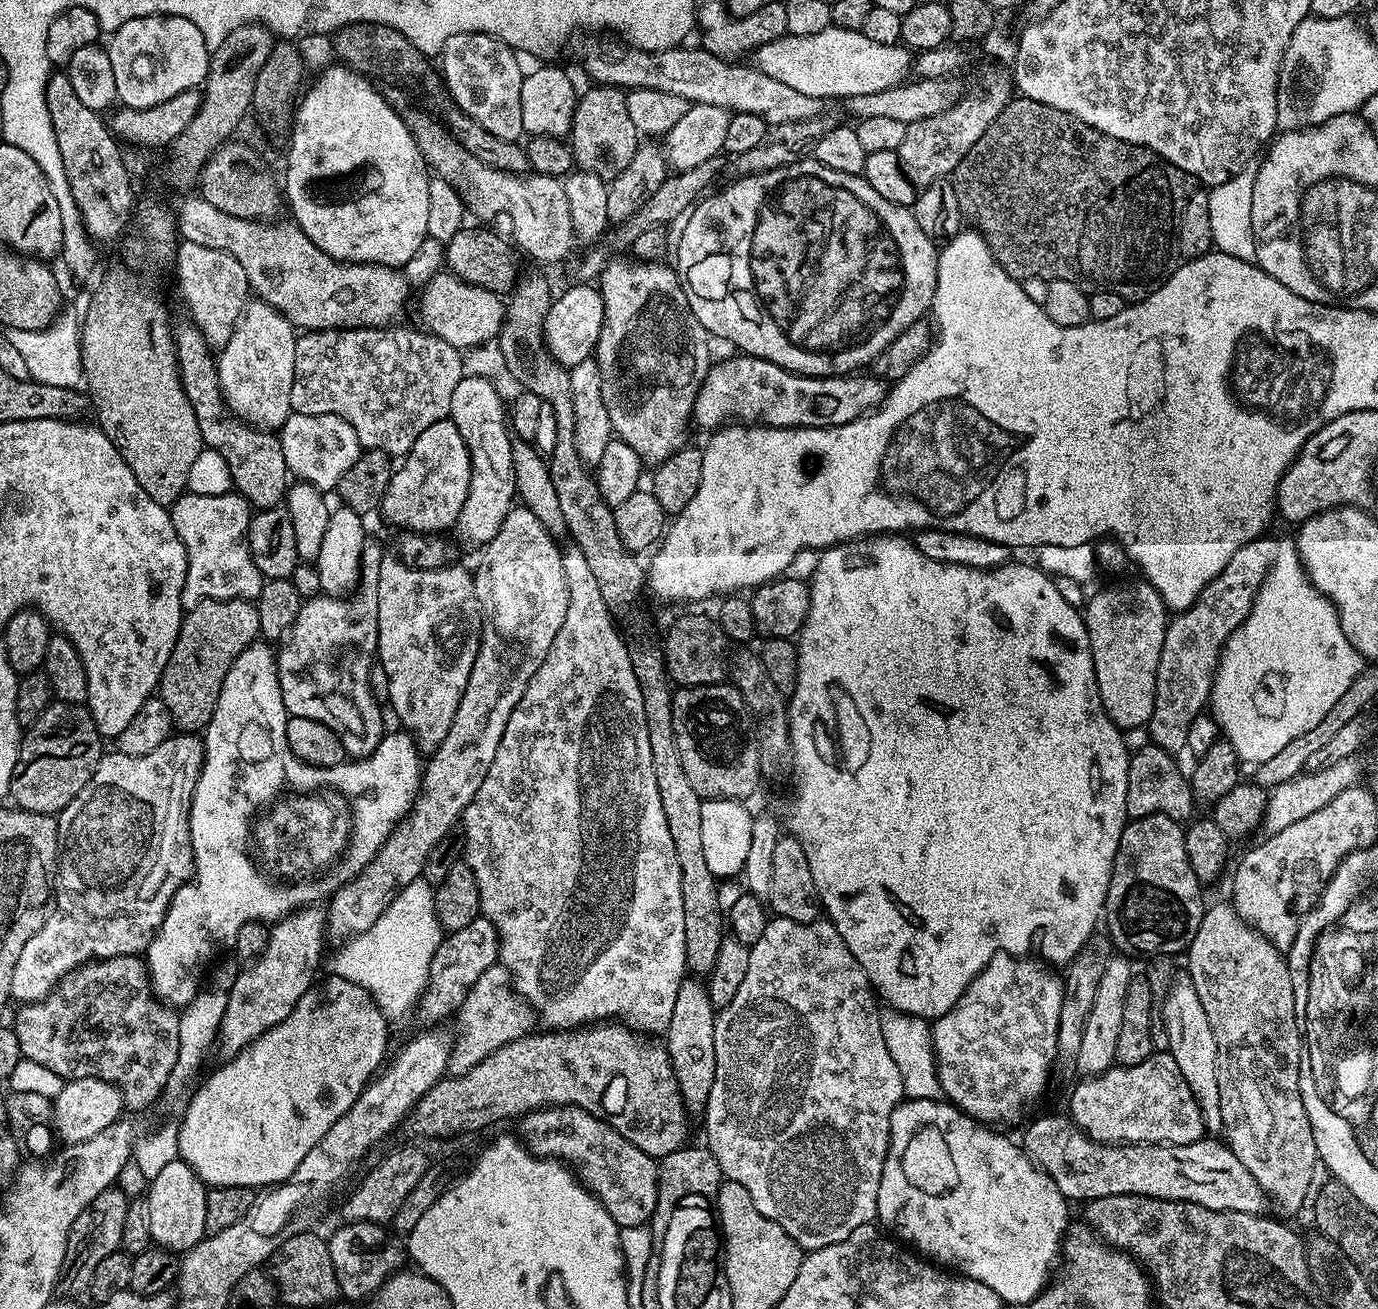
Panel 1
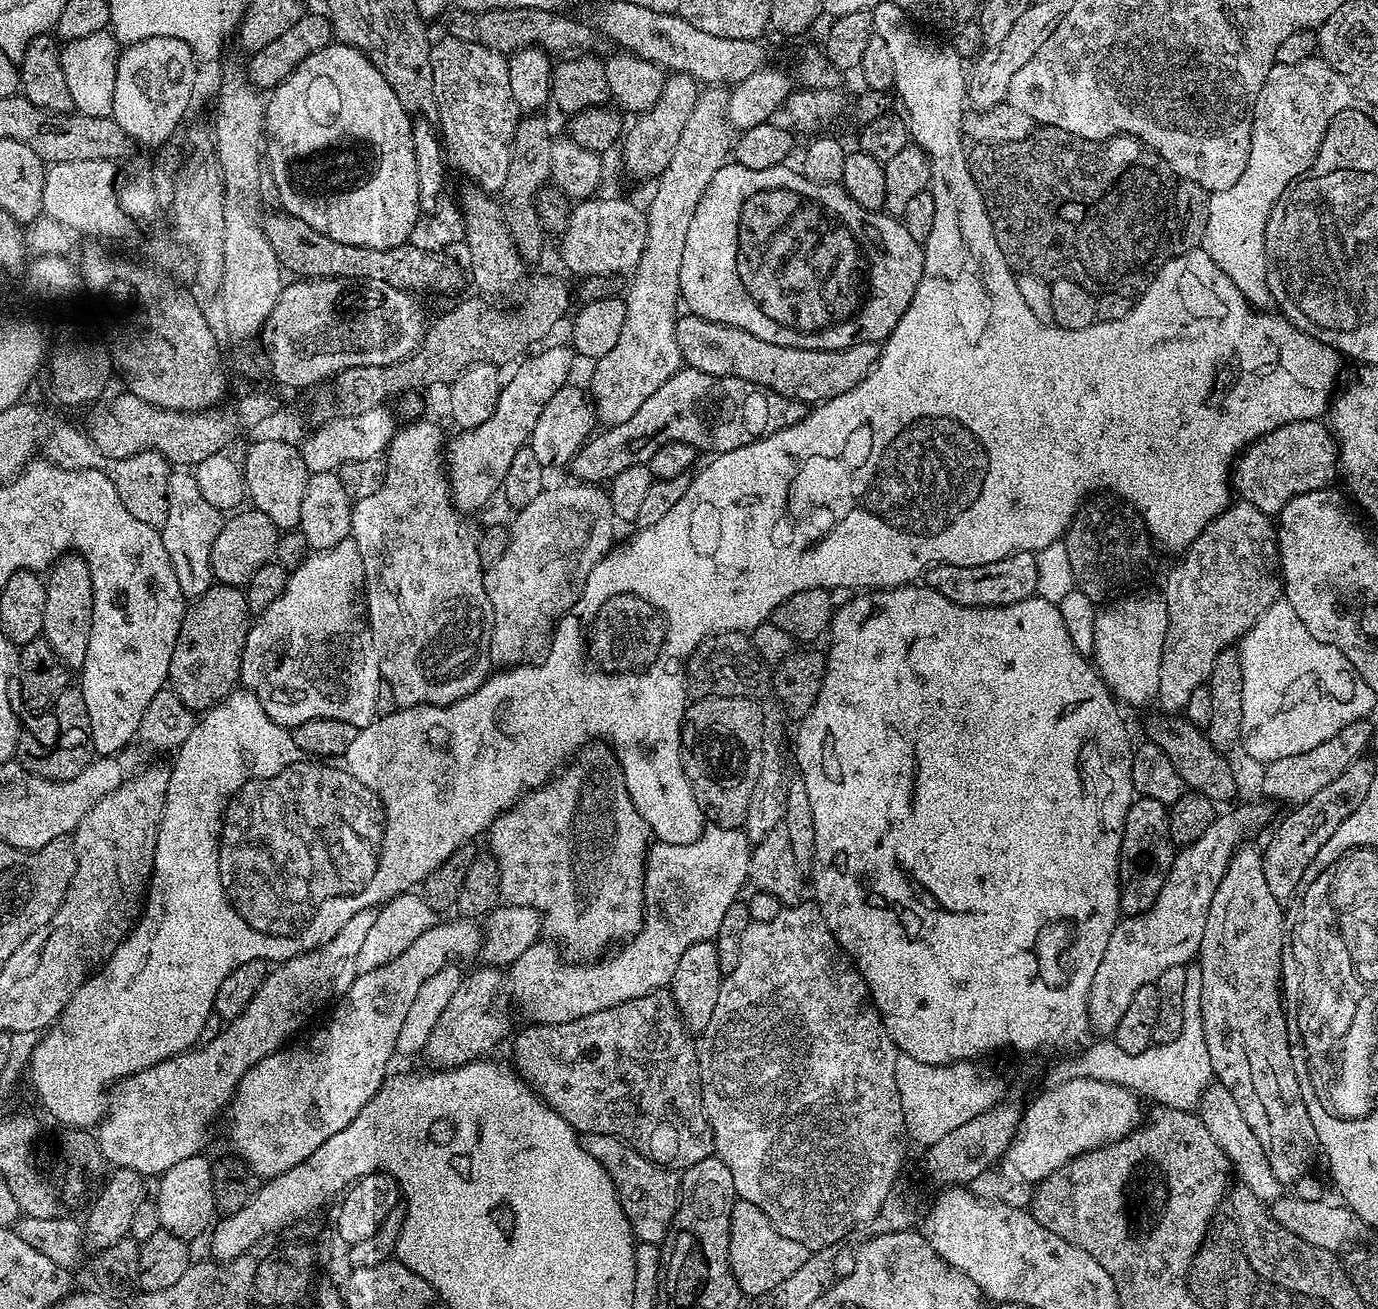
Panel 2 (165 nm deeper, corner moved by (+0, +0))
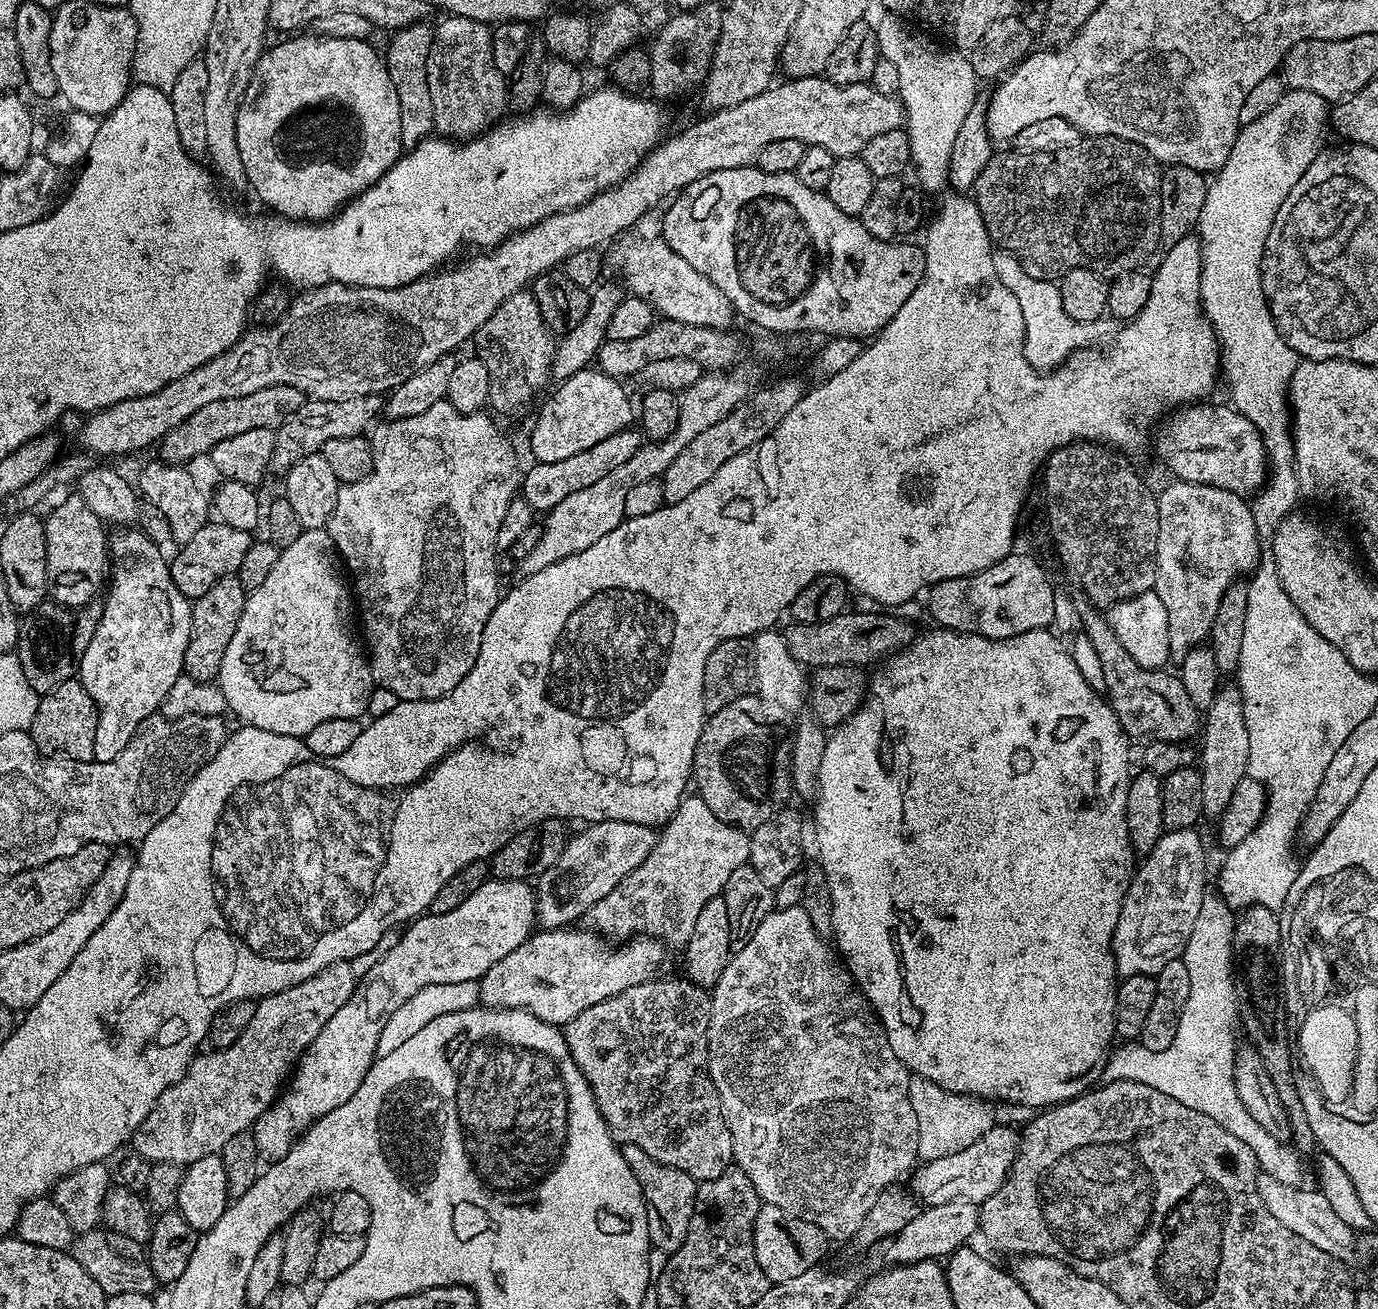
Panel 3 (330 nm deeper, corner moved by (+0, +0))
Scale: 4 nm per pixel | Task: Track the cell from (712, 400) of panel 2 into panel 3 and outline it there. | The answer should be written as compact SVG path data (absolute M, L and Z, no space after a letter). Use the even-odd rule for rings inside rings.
M631 427L610 434L610 438L602 438L590 450L582 450L582 454L573 454L571 458L562 458L562 462L531 465L532 469L525 471L522 476L522 495L530 502L533 513L547 514L562 498L574 494L574 490L586 490L586 486L594 486L594 482L606 478L614 466L622 466L622 462L630 462L634 454L642 447L642 436L639 431L632 432Z

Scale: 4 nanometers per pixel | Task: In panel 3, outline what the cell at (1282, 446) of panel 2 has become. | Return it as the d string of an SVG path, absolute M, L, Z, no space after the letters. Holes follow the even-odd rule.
M1197 402L1173 411L1160 428L1156 452L1161 462L1176 475L1173 477L1177 481L1218 486L1239 496L1251 497L1264 487L1270 471L1264 439L1258 434L1254 422L1235 408L1227 403L1208 403L1212 402Z

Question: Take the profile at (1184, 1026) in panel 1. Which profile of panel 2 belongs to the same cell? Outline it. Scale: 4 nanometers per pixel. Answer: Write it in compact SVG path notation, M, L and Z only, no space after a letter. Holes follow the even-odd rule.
M1219 1082L1209 1084L1200 1100L1198 1115L1206 1130L1210 1130L1214 1142L1222 1146L1236 1179L1247 1186L1250 1194L1265 1202L1279 1200L1282 1195L1281 1182L1274 1178L1274 1170L1270 1170L1270 1158L1266 1158L1266 1150L1262 1150L1262 1142L1258 1142L1258 1134L1254 1134L1254 1130L1246 1126L1246 1118L1242 1118L1242 1110L1238 1110L1238 1102L1234 1102L1230 1090L1226 1090Z

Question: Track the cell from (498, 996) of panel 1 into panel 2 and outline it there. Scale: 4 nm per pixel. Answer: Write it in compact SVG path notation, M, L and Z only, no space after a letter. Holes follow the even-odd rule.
M715 826L705 827L704 833L694 842L653 843L646 857L646 907L644 924L639 934L631 937L623 946L617 947L613 956L605 955L595 962L569 962L555 943L544 938L537 940L534 946L530 946L530 950L525 950L520 955L518 962L514 962L506 970L507 975L512 975L511 999L515 1003L517 1000L524 1007L525 1014L532 1016L528 1017L531 1023L561 1024L586 1018L586 1014L598 1014L598 1010L618 1006L627 1000L642 998L642 994L667 989L674 978L674 970L678 970L678 958L682 958L682 954L686 954L686 950L690 950L694 942L715 941L718 926L722 926L722 918L726 918L726 910L730 910L730 906L741 899L740 891L743 890L744 883L747 885L750 880L752 850L753 845L740 828Z

